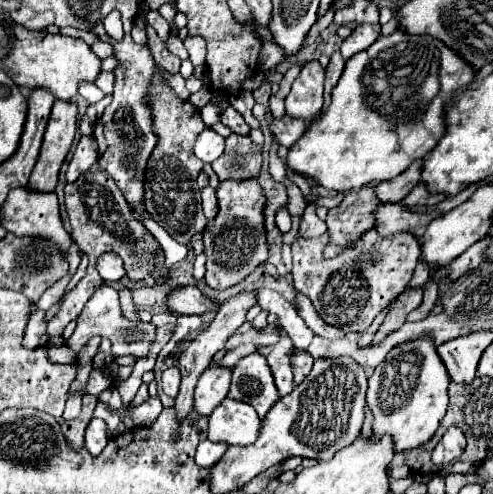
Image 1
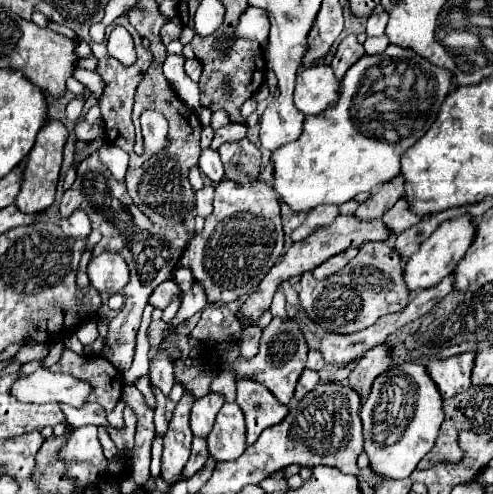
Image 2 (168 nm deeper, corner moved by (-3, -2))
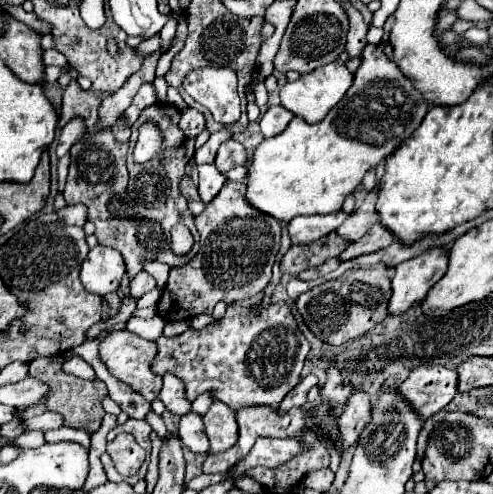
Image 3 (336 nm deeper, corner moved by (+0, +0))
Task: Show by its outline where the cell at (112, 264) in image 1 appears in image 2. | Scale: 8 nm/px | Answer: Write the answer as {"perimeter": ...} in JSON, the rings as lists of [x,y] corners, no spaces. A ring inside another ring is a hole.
{"perimeter":[[[104,252],[90,260],[88,264],[88,276],[90,284],[98,292],[120,292],[128,284],[128,266],[120,254]]]}

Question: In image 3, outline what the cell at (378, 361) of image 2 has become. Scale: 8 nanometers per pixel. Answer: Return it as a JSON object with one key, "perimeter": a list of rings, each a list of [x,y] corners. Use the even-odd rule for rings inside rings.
{"perimeter":[[[360,390],[353,391],[338,421],[339,437],[345,450],[357,444],[359,434],[369,420],[371,420],[369,396],[365,396]]]}

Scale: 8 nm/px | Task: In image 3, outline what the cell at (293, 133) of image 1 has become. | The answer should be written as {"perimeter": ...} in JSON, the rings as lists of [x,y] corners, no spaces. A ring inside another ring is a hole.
{"perimeter":[[[269,106],[269,110],[263,114],[263,118],[259,122],[263,136],[269,138],[269,136],[281,134],[287,128],[291,118],[293,118],[293,114],[289,110],[285,110],[283,106]]]}

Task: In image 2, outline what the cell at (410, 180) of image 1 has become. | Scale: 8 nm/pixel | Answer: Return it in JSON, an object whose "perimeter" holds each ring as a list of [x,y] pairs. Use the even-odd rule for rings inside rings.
{"perimeter":[[[398,174],[396,178],[392,178],[390,182],[386,182],[378,192],[374,192],[366,202],[362,202],[356,210],[356,216],[360,220],[374,220],[374,218],[382,218],[382,214],[386,210],[390,210],[394,206],[394,202],[398,198],[404,196],[404,176]]]}

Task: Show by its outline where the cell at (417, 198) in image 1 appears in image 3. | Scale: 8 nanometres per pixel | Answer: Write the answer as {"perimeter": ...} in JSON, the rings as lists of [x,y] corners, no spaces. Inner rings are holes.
{"perimeter":[[[375,224],[373,228],[369,228],[369,232],[357,240],[357,244],[349,244],[341,254],[339,254],[339,260],[345,262],[345,260],[351,260],[351,258],[357,258],[361,254],[371,254],[375,250],[383,250],[387,248],[389,244],[393,242],[393,234],[389,230],[385,230],[381,224]]]}

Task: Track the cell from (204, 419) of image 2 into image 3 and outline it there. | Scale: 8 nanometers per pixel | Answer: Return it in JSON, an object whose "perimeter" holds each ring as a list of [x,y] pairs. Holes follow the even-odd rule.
{"perimeter":[[[193,412],[181,416],[179,438],[193,454],[207,454],[209,452],[209,440],[205,436],[205,426],[201,424],[201,416],[197,416]]]}

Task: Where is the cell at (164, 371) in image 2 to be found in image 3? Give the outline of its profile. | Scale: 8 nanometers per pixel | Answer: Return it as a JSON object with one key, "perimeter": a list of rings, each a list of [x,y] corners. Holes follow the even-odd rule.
{"perimeter":[[[121,330],[121,332],[111,332],[107,334],[101,344],[99,344],[99,358],[101,362],[109,368],[111,376],[115,376],[117,380],[125,382],[131,390],[139,392],[147,402],[153,402],[161,390],[161,378],[153,376],[153,372],[149,372],[149,362],[153,360],[153,354],[157,352],[155,342],[145,340],[129,330]]]}

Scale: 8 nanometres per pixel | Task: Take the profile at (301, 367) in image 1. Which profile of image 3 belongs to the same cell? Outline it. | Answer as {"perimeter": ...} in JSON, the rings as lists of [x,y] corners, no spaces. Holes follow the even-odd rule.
{"perimeter":[[[313,374],[305,376],[305,378],[283,398],[283,402],[277,406],[277,412],[279,412],[279,414],[285,414],[285,412],[287,412],[289,408],[293,408],[293,406],[303,406],[305,400],[307,400],[307,392],[309,392],[315,384],[317,384],[317,378],[315,378]]]}

